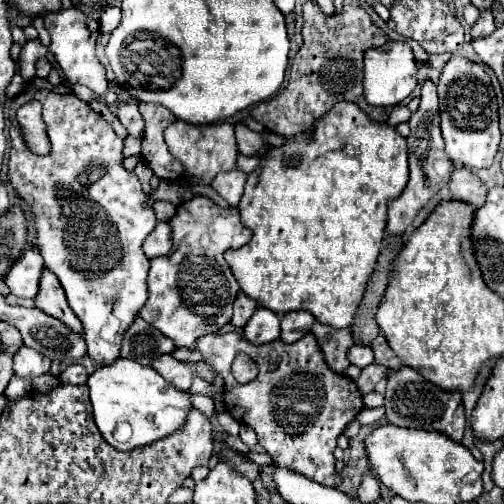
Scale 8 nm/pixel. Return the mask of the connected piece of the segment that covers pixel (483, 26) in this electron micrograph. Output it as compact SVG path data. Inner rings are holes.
M486 10L486 12L482 12L480 14L480 18L478 18L478 22L476 22L476 26L472 28L472 38L476 40L476 38L484 38L484 36L488 36L488 34L492 34L496 30L496 26L494 26L494 18L492 18L492 12L490 10Z

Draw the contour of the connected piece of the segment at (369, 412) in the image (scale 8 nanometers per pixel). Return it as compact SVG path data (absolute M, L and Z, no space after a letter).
M380 406L380 408L364 408L364 410L356 416L356 420L358 420L360 424L366 424L366 426L376 424L376 422L380 422L382 418L384 418L384 406Z

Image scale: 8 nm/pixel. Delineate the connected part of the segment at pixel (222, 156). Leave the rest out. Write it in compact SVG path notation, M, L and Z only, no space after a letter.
M176 120L164 130L164 140L168 144L170 154L178 162L182 162L186 180L190 184L210 184L216 178L216 174L230 172L236 168L238 148L236 148L236 136L234 136L232 122L196 126L196 124L186 124L182 120Z

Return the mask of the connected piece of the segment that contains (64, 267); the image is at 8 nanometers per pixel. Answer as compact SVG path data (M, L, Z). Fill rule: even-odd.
M32 78L26 84L24 92L12 100L10 120L12 120L12 130L10 130L12 150L8 160L8 178L10 178L10 186L30 206L30 212L34 216L36 238L32 240L30 246L42 254L44 264L58 276L62 288L66 290L68 304L84 326L88 356L98 364L112 364L120 356L120 342L124 332L138 316L140 308L146 304L148 298L146 276L150 262L142 252L142 240L156 226L154 208L148 204L148 196L142 192L136 174L128 172L122 166L124 160L122 138L112 130L112 126L104 118L100 118L100 114L96 114L88 104L84 104L72 92L58 92L52 88L52 84L48 88L48 80ZM32 98L40 100L44 106L42 120L46 124L46 134L52 144L46 156L38 156L28 148L22 128L16 122L16 110ZM96 172L102 172L102 176L90 182L88 186L80 184L78 178L82 174L92 176Z

